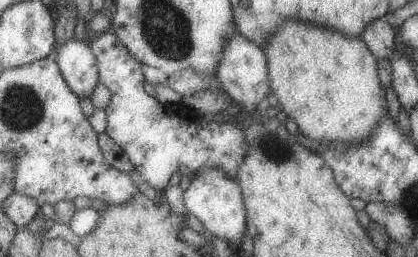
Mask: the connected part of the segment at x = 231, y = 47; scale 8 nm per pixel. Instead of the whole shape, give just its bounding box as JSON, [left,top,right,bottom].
[216,33,272,111]

